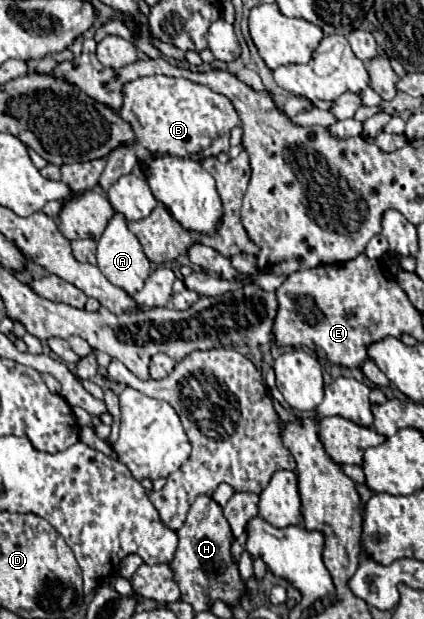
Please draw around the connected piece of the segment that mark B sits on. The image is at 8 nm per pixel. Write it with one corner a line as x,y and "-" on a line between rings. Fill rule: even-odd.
136,78
122,86
122,96
124,104
118,112
120,118
132,126
138,144
152,154
188,158
194,152
206,150
214,138
228,134
234,126
240,124
240,118
228,98
186,78

